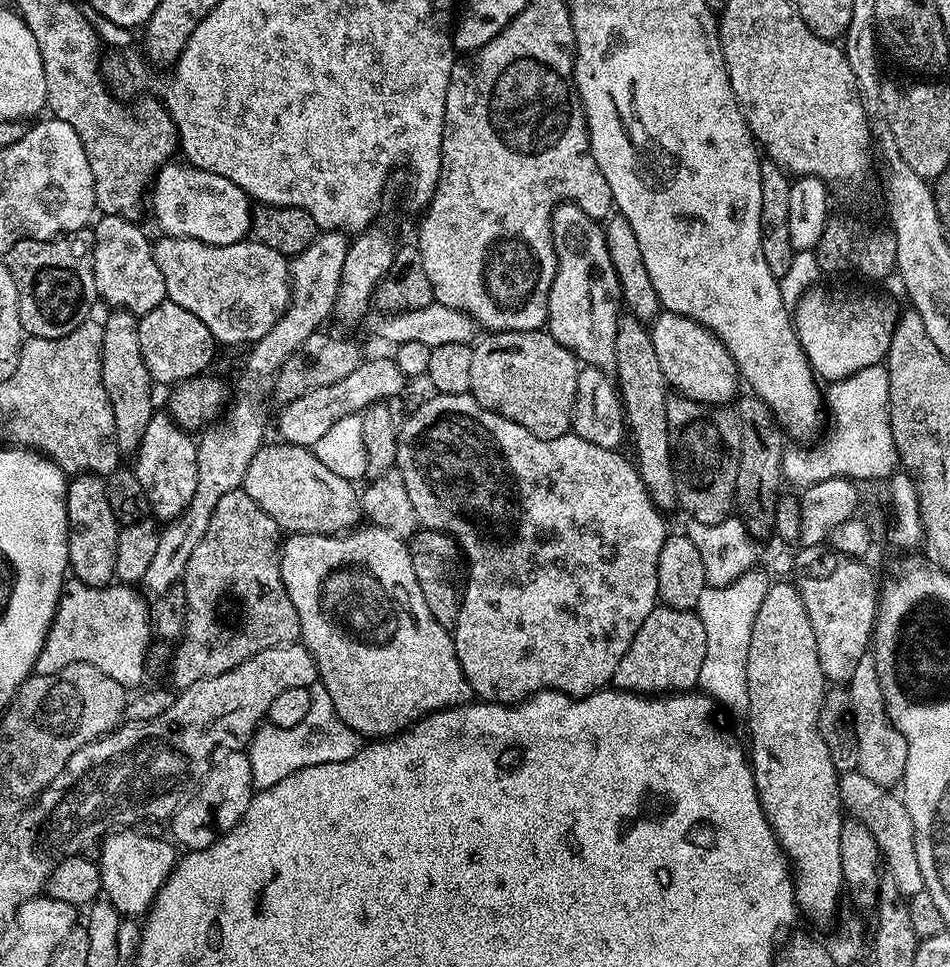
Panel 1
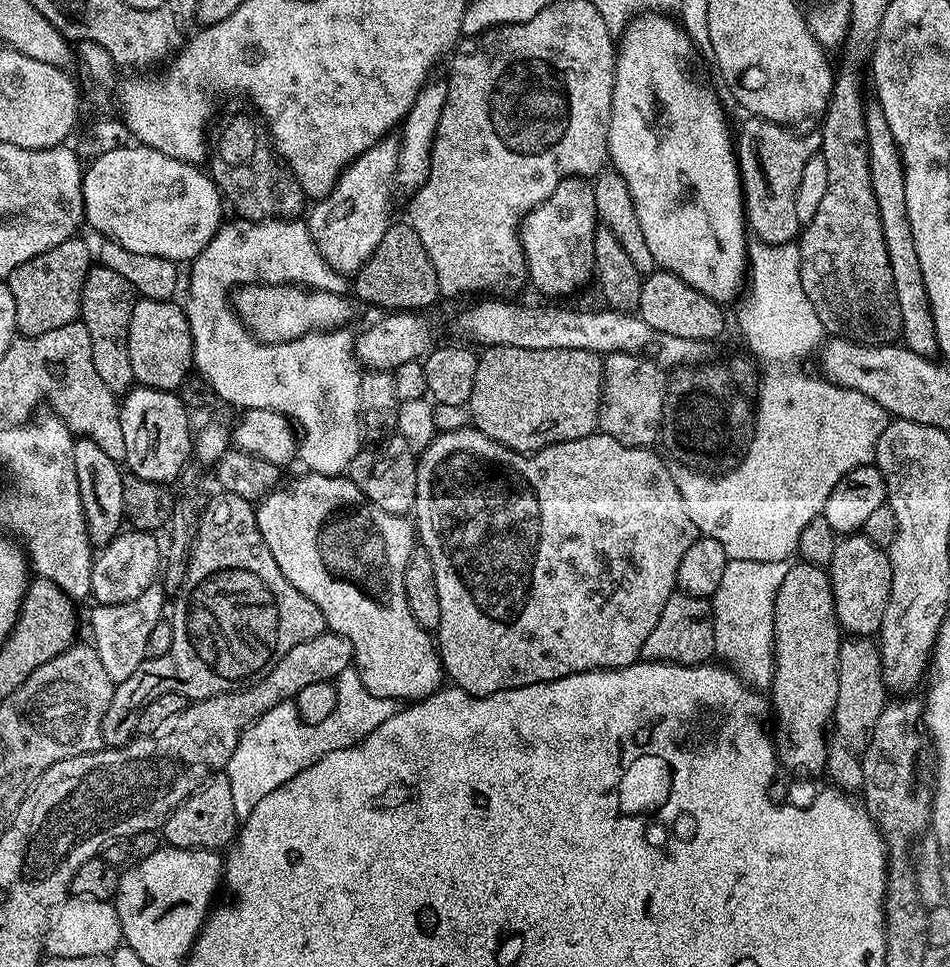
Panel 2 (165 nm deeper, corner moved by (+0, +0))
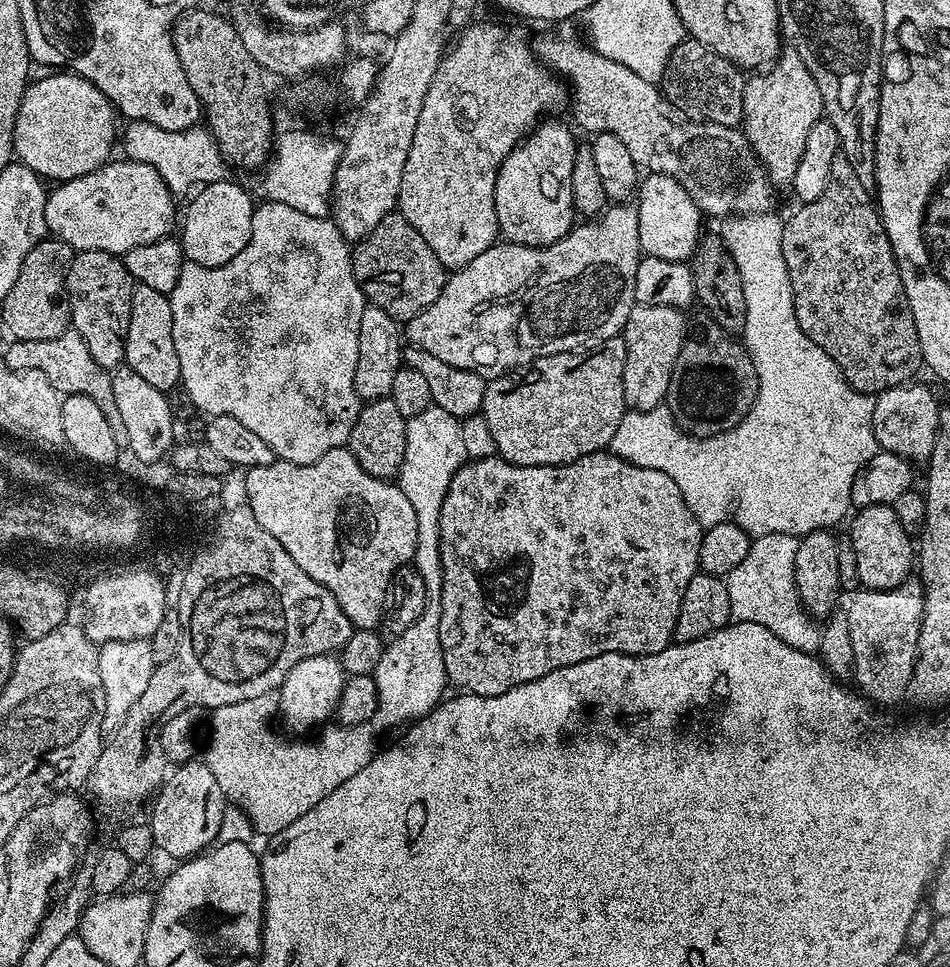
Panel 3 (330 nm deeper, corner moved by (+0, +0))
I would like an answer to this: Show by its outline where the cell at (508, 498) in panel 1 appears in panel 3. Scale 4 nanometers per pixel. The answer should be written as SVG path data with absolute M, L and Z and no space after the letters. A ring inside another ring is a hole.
M610 450L595 452L558 466L518 466L501 460L495 454L481 460L469 459L454 474L440 515L440 641L449 685L464 694L497 696L506 694L506 690L514 686L534 682L562 666L586 662L586 658L615 652L621 652L623 656L645 656L662 651L673 643L680 603L686 594L686 586L690 586L690 578L694 578L700 566L698 550L703 537L704 528L698 518L694 518L690 506L686 506L686 498L682 498L682 490L678 490L670 474L634 466Z

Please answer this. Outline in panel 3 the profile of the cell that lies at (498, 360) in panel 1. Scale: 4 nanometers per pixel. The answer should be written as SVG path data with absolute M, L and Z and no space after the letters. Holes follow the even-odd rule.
M618 335L609 340L604 340L601 344L591 345L587 350L550 354L538 358L533 364L529 364L527 368L517 368L514 372L507 372L505 376L491 377L484 385L484 397L482 398L479 415L484 417L486 430L490 430L490 438L494 438L495 455L499 456L501 460L518 466L558 466L559 464L569 464L578 458L589 456L595 452L605 451L611 445L614 430L618 430L626 411L624 387L622 386L622 374L625 366L626 342L623 335Z

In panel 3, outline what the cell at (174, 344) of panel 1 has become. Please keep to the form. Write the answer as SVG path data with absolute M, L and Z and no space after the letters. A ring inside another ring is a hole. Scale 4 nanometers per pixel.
M136 284L130 298L130 322L124 335L124 364L150 382L154 390L169 393L180 384L178 350L174 350L174 314L171 299L151 286Z

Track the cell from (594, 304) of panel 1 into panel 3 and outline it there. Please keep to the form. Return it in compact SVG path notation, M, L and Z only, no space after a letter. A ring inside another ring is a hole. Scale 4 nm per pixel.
M541 122L532 129L529 136L520 141L519 146L507 156L498 170L494 206L500 227L500 236L507 243L521 244L530 248L545 248L562 237L567 236L574 227L574 209L572 206L572 187L570 174L574 174L574 158L578 141L564 124Z

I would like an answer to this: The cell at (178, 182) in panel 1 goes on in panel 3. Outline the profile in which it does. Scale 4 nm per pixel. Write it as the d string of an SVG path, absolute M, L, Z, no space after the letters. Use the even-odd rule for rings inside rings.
M109 159L107 164L90 174L57 183L53 187L56 189L52 188L47 193L45 218L48 231L76 252L102 250L112 256L123 257L124 253L134 250L134 246L146 246L150 242L169 239L177 227L178 208L176 212L176 204L172 201L175 200L174 194L166 182L162 182L158 170L154 170L154 166L146 166L146 162L116 159Z

